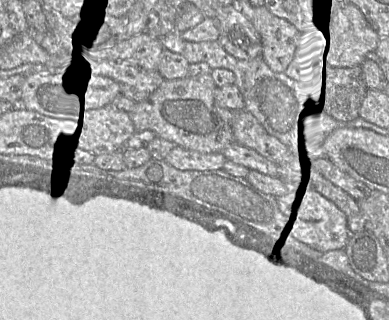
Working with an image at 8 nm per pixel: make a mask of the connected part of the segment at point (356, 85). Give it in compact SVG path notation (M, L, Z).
M331 72L319 91L319 105L337 124L347 124L359 117L359 109L367 87L360 78Z

